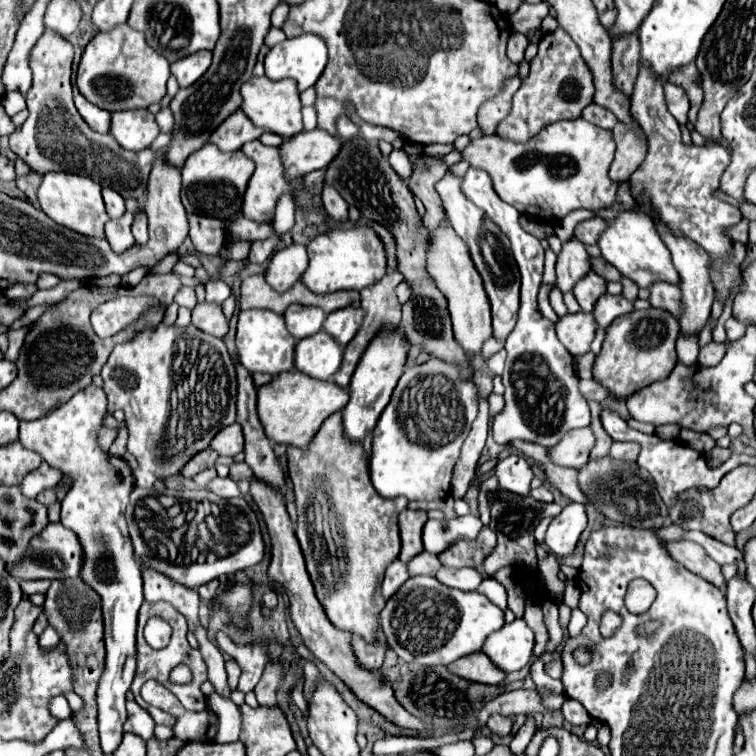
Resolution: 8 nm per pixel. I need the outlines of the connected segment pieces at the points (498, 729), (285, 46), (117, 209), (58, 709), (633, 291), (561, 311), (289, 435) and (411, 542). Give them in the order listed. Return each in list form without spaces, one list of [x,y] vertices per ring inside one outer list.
[[[493,714],[493,716],[487,720],[487,726],[489,726],[491,732],[495,732],[495,734],[499,734],[499,736],[509,736],[513,722],[511,722],[511,718],[505,718],[505,716],[501,716],[501,714]]]
[[[301,34],[275,44],[265,56],[265,76],[293,78],[299,90],[313,86],[327,66],[327,44],[317,34]]]
[[[105,188],[105,190],[103,190],[103,200],[105,200],[107,214],[109,214],[111,218],[123,216],[123,212],[125,212],[125,202],[123,202],[123,198],[121,198],[117,192],[113,192],[111,188]]]
[[[55,696],[55,698],[49,702],[49,712],[51,712],[51,716],[53,716],[55,720],[59,720],[59,722],[71,718],[71,708],[69,708],[65,696]]]
[[[621,278],[621,284],[623,284],[623,296],[629,300],[629,302],[635,302],[637,300],[637,290],[639,290],[639,286],[633,282],[633,280],[629,280],[629,278]]]
[[[555,285],[549,294],[549,301],[552,308],[555,310],[559,317],[562,317],[568,313],[567,307],[563,301],[563,294]]]
[[[299,370],[275,376],[257,392],[257,412],[267,438],[277,444],[293,444],[299,448],[307,446],[323,420],[329,418],[333,412],[339,412],[347,402],[349,390],[337,386],[335,382],[309,378]]]
[[[405,508],[399,518],[401,528],[401,562],[409,562],[413,556],[417,556],[423,550],[423,526],[427,522],[427,512],[423,510],[409,510]]]

